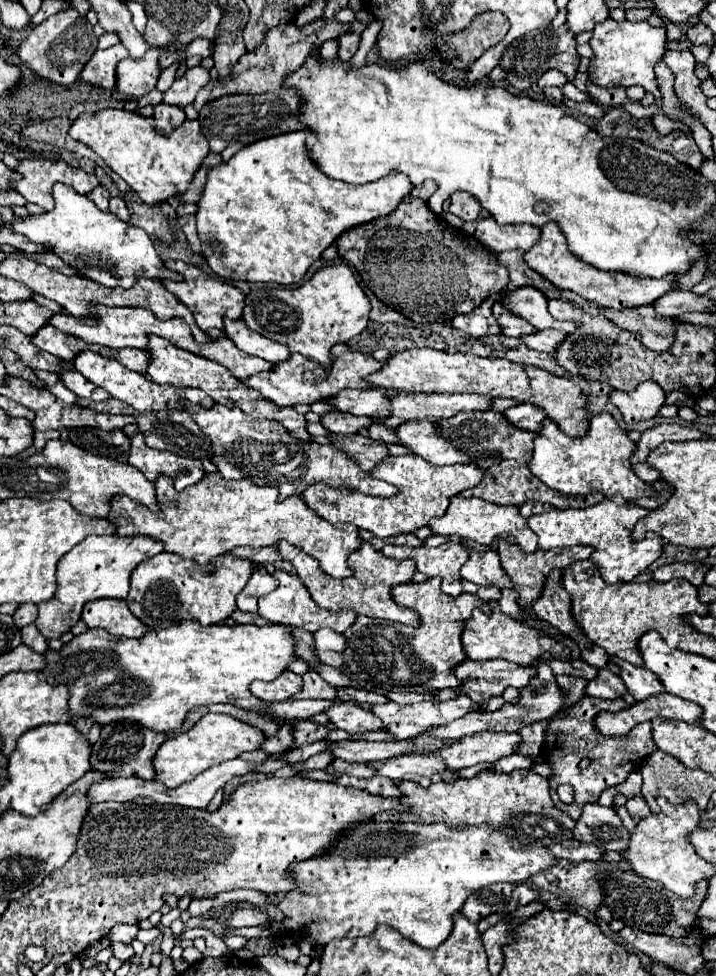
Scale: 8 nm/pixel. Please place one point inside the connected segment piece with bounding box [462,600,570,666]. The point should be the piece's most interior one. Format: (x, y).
(485, 637)

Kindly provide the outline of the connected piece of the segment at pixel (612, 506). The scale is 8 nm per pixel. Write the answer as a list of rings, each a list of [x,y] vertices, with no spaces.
[[[606,498],[590,508],[568,508],[568,510],[550,510],[544,514],[536,514],[528,518],[530,530],[538,536],[538,546],[542,550],[568,548],[576,544],[588,544],[594,548],[590,560],[596,568],[600,568],[604,582],[630,582],[634,576],[644,572],[660,554],[662,542],[658,536],[646,536],[642,542],[634,542],[630,532],[634,524],[646,516],[648,510],[638,508],[636,504],[628,504],[622,498]]]

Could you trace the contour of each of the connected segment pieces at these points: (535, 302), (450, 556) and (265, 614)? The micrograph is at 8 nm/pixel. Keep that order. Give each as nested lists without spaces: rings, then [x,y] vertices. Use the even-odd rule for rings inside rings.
[[[532,286],[516,288],[516,290],[504,290],[502,292],[502,306],[512,312],[518,318],[524,318],[530,322],[536,330],[546,330],[546,328],[556,328],[564,332],[574,332],[578,328],[576,322],[558,322],[552,318],[548,312],[548,298]]]
[[[446,542],[436,548],[410,548],[410,546],[392,546],[386,544],[382,548],[384,556],[406,560],[412,558],[416,562],[416,570],[426,576],[440,576],[444,592],[448,596],[462,594],[462,578],[460,568],[468,560],[468,552],[458,542]]]
[[[276,570],[272,574],[280,584],[278,588],[268,594],[268,596],[262,596],[260,602],[258,602],[258,614],[270,622],[276,622],[276,624],[288,624],[288,626],[294,626],[294,628],[304,628],[308,626],[308,632],[316,632],[320,628],[332,628],[336,632],[344,632],[350,624],[354,624],[356,620],[356,614],[350,612],[350,610],[340,610],[340,612],[328,612],[328,610],[322,610],[318,608],[318,604],[310,598],[306,586],[300,582],[298,576],[294,574],[288,574],[288,572],[282,572],[282,570]]]

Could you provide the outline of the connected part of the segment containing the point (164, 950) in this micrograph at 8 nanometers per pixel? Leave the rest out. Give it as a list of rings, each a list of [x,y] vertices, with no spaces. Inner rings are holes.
[[[160,922],[155,925],[161,930],[163,934],[163,940],[160,945],[160,952],[165,956],[170,956],[172,949],[174,948],[175,936],[170,927],[163,926]]]

